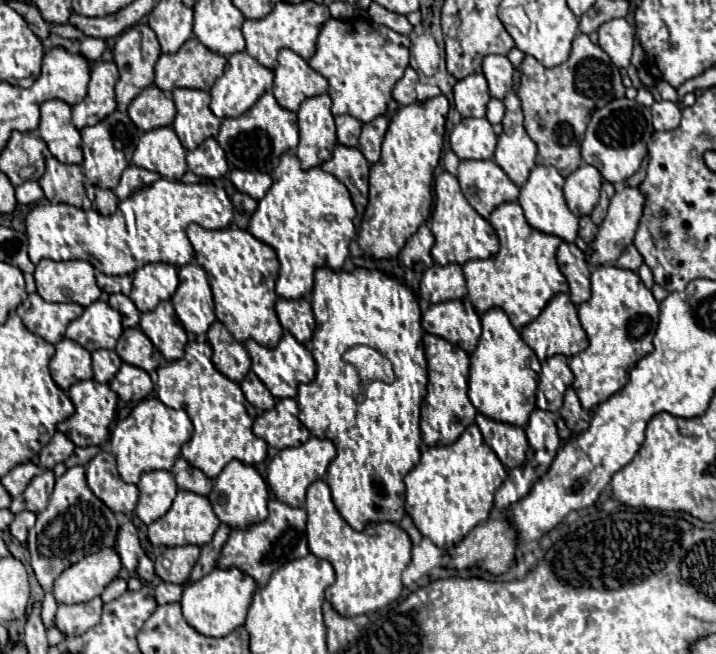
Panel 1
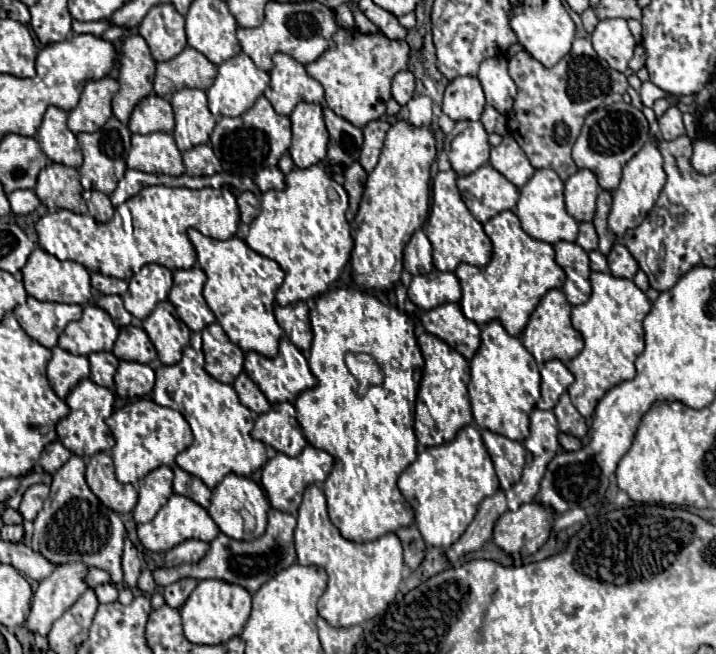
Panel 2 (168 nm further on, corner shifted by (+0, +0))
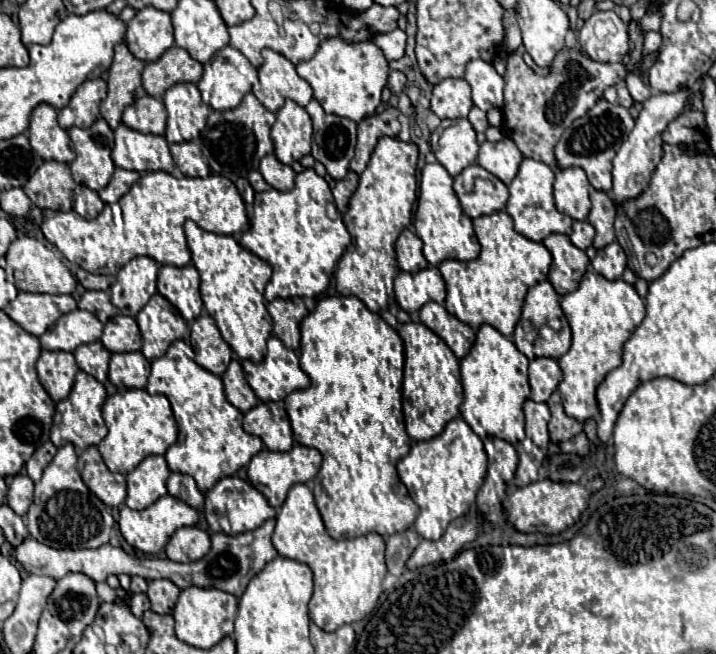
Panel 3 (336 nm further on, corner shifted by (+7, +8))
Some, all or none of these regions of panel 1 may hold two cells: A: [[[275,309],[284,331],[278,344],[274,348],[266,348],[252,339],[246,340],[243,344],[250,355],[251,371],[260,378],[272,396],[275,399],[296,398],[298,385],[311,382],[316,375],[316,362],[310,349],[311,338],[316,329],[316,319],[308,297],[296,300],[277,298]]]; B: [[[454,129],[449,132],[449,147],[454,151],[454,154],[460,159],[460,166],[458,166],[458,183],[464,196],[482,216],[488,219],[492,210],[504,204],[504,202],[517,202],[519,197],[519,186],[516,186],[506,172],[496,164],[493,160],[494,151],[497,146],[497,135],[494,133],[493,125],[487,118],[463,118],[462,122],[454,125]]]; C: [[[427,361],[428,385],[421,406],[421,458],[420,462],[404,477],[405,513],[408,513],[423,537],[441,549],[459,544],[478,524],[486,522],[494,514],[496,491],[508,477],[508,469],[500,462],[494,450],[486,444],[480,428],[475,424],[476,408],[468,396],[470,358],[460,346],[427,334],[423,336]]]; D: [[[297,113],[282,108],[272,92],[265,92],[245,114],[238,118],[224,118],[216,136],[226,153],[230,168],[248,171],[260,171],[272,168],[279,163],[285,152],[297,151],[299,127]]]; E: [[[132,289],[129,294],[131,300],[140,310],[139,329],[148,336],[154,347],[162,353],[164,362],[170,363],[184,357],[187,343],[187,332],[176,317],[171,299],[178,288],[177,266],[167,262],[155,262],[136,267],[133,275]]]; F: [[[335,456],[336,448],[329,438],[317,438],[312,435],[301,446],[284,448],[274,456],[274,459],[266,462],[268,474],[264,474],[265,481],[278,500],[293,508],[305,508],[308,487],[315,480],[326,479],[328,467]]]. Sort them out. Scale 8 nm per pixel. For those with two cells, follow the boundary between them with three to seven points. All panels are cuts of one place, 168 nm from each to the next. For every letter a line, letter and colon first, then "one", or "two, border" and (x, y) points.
A: two, border (284, 332), (291, 333), (299, 341), (309, 346)
B: two, border (492, 159), (463, 159), (461, 161)
C: two, border (474, 423), (451, 443), (422, 446)
D: one
E: two, border (170, 300), (164, 299), (152, 309), (141, 313)
F: one

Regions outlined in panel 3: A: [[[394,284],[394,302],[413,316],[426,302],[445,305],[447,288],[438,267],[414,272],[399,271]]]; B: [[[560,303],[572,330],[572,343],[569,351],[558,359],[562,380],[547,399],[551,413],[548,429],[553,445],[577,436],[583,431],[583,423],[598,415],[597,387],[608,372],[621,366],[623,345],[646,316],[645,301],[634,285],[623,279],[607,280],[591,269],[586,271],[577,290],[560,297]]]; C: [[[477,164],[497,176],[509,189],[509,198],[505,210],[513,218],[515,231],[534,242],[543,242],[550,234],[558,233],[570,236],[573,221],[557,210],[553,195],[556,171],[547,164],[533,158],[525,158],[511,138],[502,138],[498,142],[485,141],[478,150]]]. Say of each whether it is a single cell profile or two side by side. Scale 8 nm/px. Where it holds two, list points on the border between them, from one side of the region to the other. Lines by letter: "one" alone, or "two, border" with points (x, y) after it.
A: one
B: two, border (558, 389), (564, 410), (582, 423)
C: two, border (523, 157), (516, 172), (508, 187)

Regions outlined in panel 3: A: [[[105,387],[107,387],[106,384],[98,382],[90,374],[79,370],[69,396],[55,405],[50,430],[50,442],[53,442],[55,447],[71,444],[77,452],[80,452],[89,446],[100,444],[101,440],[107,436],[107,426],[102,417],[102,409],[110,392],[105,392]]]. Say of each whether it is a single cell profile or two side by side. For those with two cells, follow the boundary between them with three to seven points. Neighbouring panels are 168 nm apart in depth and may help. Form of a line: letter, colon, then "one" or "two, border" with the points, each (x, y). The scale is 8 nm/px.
A: one

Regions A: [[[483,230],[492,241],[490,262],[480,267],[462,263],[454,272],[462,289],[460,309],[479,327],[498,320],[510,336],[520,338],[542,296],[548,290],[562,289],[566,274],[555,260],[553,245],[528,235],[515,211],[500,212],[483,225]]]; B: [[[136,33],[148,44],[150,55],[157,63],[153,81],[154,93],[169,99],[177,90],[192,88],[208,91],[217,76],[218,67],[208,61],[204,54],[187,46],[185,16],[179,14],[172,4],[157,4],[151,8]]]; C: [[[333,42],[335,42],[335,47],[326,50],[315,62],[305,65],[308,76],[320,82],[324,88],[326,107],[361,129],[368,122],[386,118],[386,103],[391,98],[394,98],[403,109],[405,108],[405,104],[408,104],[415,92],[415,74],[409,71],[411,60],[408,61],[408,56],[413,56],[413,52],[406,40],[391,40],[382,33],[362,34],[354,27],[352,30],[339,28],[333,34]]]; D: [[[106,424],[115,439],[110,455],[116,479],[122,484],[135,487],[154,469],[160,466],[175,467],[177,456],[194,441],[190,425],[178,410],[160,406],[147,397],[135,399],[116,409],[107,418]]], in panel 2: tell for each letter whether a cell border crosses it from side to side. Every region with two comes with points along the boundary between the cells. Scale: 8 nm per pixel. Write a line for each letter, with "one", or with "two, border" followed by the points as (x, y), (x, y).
A: one
B: two, border (186, 47), (169, 59), (157, 63)
C: two, border (408, 69), (400, 71), (391, 80), (391, 97)
D: one

